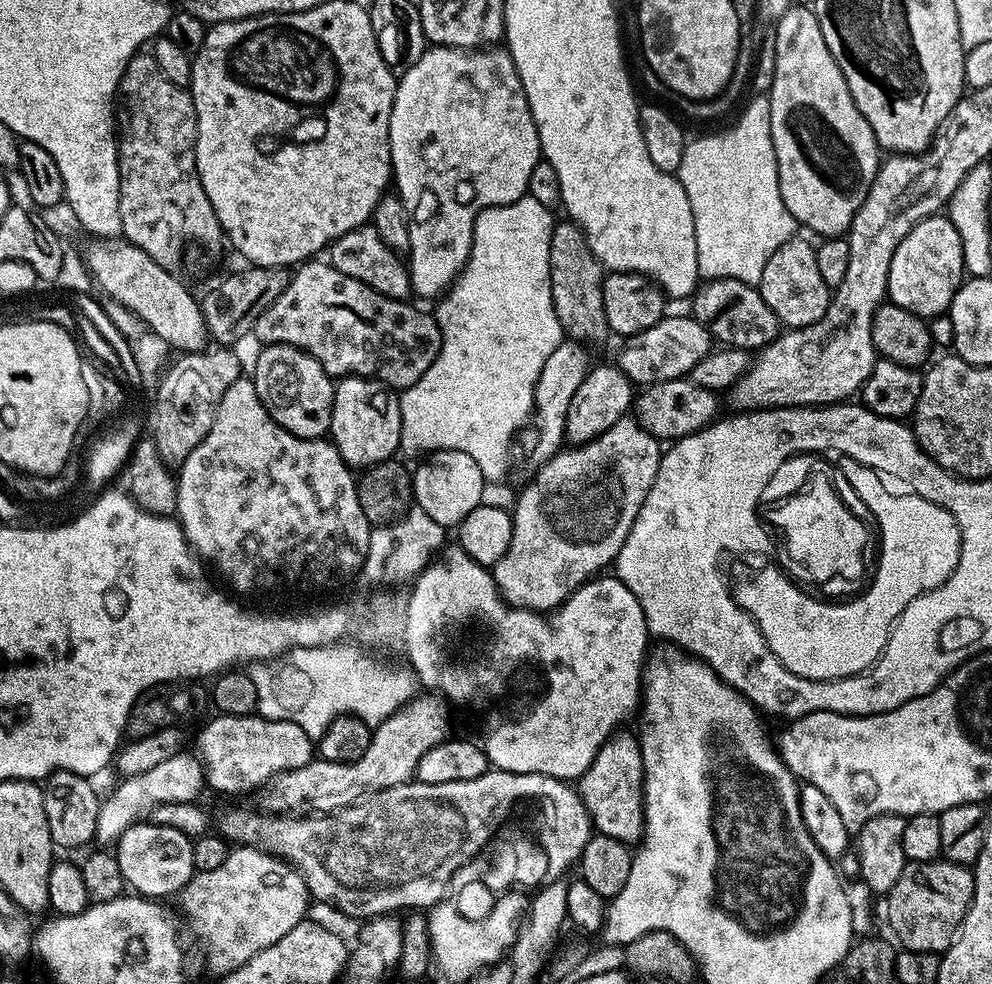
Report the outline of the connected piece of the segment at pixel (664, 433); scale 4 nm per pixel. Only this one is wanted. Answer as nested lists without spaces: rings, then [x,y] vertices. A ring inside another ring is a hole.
[[[691,378],[650,384],[641,392],[644,393],[641,396],[639,393],[634,400],[634,419],[640,427],[661,442],[675,442],[684,436],[693,436],[717,419],[716,411],[720,408],[716,401],[719,400],[717,393],[698,386]]]

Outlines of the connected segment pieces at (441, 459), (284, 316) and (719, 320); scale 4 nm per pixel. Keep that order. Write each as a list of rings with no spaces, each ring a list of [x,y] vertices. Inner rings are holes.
[[[441,448],[424,458],[412,472],[412,495],[415,507],[422,509],[434,522],[445,526],[459,526],[462,518],[485,499],[486,481],[482,470],[474,466],[466,454]]]
[[[320,258],[313,259],[311,262],[305,262],[291,273],[286,290],[282,290],[282,294],[278,294],[278,298],[274,298],[274,302],[262,315],[254,322],[254,336],[261,341],[261,345],[270,344],[289,344],[295,348],[301,348],[306,354],[310,354],[322,366],[322,370],[326,370],[326,374],[333,378],[343,378],[346,376],[362,376],[379,380],[380,383],[388,385],[393,390],[403,390],[414,386],[414,382],[418,382],[422,378],[422,374],[426,374],[426,370],[430,370],[430,366],[434,362],[434,358],[438,358],[440,347],[442,346],[442,334],[440,327],[436,325],[435,315],[419,312],[408,300],[395,300],[389,296],[383,296],[378,290],[374,290],[370,286],[366,286],[362,282],[358,282],[358,278],[350,278],[346,274],[342,274],[337,268],[332,267],[331,263],[320,261]]]
[[[726,278],[725,280],[708,280],[704,285],[697,287],[694,295],[691,297],[692,309],[691,315],[699,324],[706,325],[709,332],[721,345],[729,348],[743,348],[745,350],[759,350],[771,344],[782,331],[780,320],[774,314],[774,310],[770,310],[770,306],[766,306],[766,302],[762,298],[759,287],[747,284],[741,280],[734,278]]]

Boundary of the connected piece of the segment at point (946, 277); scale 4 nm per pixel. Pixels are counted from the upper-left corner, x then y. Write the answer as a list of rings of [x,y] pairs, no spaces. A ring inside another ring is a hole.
[[[947,215],[928,216],[916,224],[894,250],[887,299],[916,316],[933,318],[939,312],[947,313],[951,309],[954,294],[965,276],[962,238],[958,238],[958,230]]]

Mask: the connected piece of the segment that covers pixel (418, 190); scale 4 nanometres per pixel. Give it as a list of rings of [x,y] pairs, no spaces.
[[[429,47],[399,77],[390,114],[390,154],[394,188],[408,217],[406,263],[418,297],[447,293],[472,253],[476,215],[497,204],[512,204],[528,191],[530,173],[541,160],[540,139],[526,90],[512,55],[503,47],[483,50]]]

